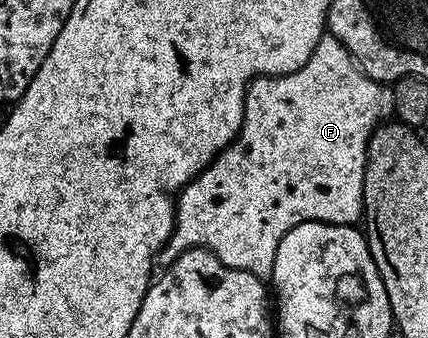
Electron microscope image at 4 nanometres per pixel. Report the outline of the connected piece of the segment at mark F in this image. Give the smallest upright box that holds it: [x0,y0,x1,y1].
[160,32,392,280]

